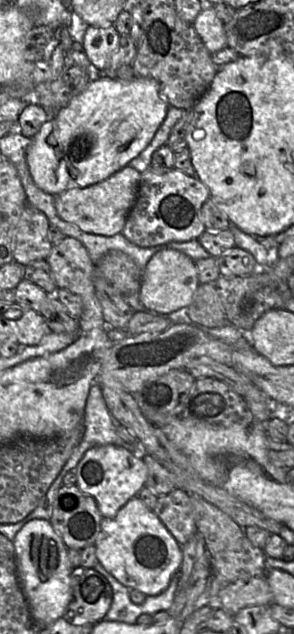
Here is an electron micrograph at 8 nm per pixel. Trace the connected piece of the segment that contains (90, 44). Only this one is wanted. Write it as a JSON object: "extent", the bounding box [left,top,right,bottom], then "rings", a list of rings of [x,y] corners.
{"extent":[80,25,120,70],"rings":[[[114,25],[85,26],[81,29],[80,43],[86,53],[92,70],[104,70],[116,51],[120,35]]]}

